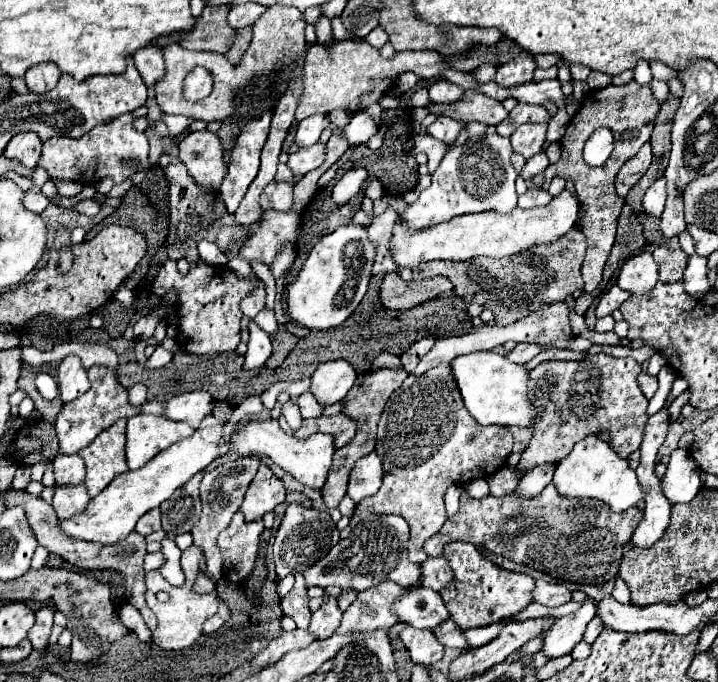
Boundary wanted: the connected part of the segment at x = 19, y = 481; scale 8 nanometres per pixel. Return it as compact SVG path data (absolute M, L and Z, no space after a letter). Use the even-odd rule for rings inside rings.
M19 467L19 469L17 469L17 475L15 475L13 483L11 483L11 487L13 487L13 489L23 489L23 487L27 487L29 481L31 481L31 477L29 477L29 467Z

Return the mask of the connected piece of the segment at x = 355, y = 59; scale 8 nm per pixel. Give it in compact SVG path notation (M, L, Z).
M339 41L331 49L323 45L311 45L305 59L303 71L303 95L299 99L299 107L295 113L297 121L313 113L331 113L333 109L345 109L349 113L367 109L371 103L379 101L383 93L393 89L397 77L405 71L413 71L421 79L431 79L449 67L443 63L441 53L437 51L401 51L393 59L383 59L375 47L367 41Z

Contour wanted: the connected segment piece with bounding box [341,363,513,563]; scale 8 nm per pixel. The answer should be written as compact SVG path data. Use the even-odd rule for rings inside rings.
M441 363L433 369L429 369L421 377L409 375L403 381L403 385L395 391L395 395L391 395L391 399L387 401L385 411L379 419L375 453L383 461L383 471L385 471L383 485L375 495L357 503L355 513L351 517L351 525L341 531L341 537L347 537L351 533L351 529L369 513L403 515L411 527L409 559L415 563L423 563L427 559L427 553L423 551L423 543L431 535L435 535L435 531L439 531L443 527L443 523L447 521L447 513L445 513L445 505L443 505L443 495L445 495L447 487L453 483L467 483L473 479L489 477L491 473L495 473L497 469L501 469L505 465L505 461L511 453L511 447L513 447L513 435L507 427L495 427L495 425L483 427L483 425L475 423L475 419L463 405L455 375L451 371L451 363Z

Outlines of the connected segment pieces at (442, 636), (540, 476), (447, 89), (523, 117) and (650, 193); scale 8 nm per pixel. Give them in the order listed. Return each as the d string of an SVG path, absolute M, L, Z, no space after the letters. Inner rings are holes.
M447 619L447 623L441 623L439 627L435 627L433 633L445 647L457 647L457 649L467 649L469 647L469 643L463 635L465 631L453 619Z
M543 463L539 467L529 469L523 475L523 479L519 481L515 493L517 495L539 495L551 483L555 467L557 467L557 463Z
M437 81L429 87L429 99L433 103L455 103L463 95L463 87L453 85L449 81Z
M517 103L515 109L509 111L509 117L497 125L497 133L509 137L523 123L549 123L549 119L551 115L541 105Z
M659 177L645 193L643 197L643 207L645 207L645 213L647 215L653 215L653 217L661 217L663 213L663 207L665 207L665 201L667 201L667 181L665 177Z

